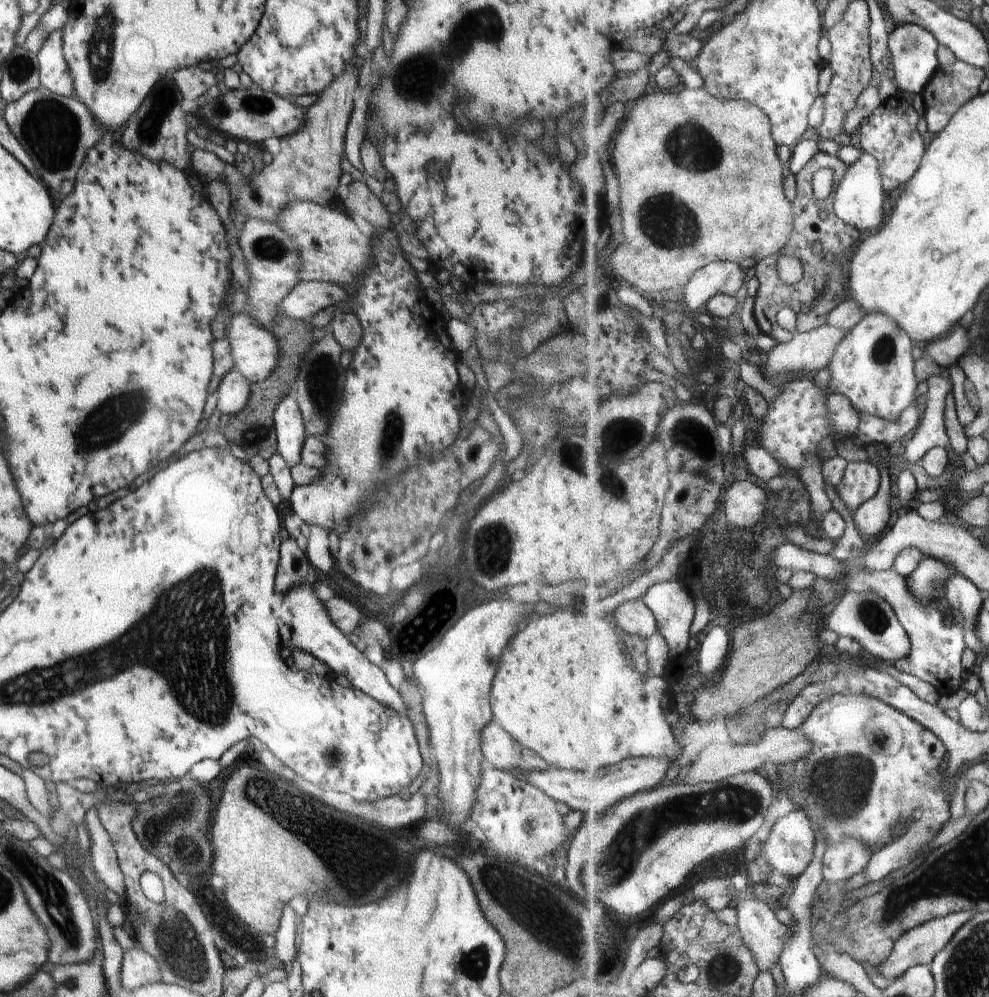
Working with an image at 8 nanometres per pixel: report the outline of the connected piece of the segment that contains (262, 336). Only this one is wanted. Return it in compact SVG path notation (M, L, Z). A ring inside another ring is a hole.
M246 313L236 314L231 319L229 326L226 327L226 340L232 354L232 368L238 370L238 374L242 374L247 383L263 382L278 366L280 348L276 336L270 332L270 329L264 330L262 326L258 326L250 316L246 316Z

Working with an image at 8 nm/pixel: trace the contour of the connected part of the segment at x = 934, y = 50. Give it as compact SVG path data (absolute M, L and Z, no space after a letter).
M904 23L891 34L890 49L895 68L895 82L900 90L915 96L935 78L941 66L938 60L940 44L930 30L917 23Z

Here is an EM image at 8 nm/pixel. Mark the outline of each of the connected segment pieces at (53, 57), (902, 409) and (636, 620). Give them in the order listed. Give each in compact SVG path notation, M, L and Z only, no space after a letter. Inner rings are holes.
M62 30L47 36L37 55L39 82L43 88L59 96L72 97L72 78L62 56Z
M868 314L864 321L850 331L846 338L838 344L836 355L829 367L833 375L830 383L833 392L844 394L862 414L898 422L919 397L918 384L921 383L919 360L916 360L912 354L914 347L916 347L915 340L892 316Z
M643 599L626 601L622 605L611 605L616 614L616 625L621 631L638 634L642 638L650 638L660 634L660 626L656 614Z

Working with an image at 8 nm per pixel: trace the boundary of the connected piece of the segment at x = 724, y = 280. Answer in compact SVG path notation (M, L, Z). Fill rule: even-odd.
M717 261L692 276L692 281L680 292L692 311L702 310L720 294L737 295L746 284L744 269L735 261Z

